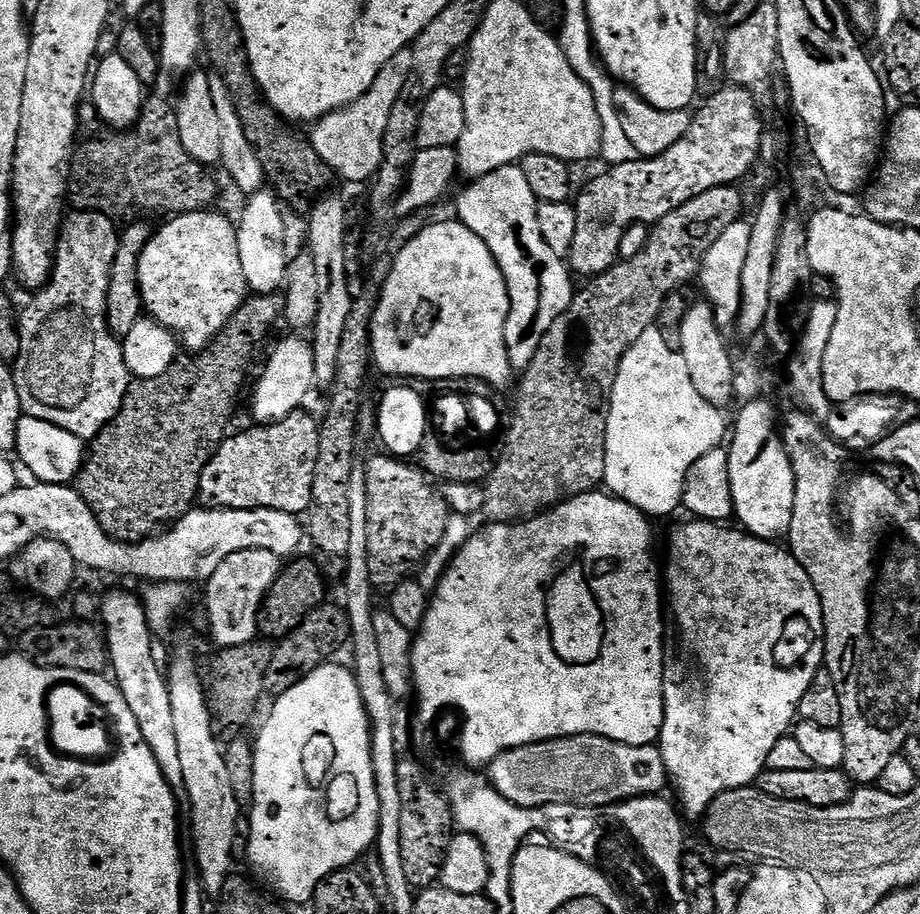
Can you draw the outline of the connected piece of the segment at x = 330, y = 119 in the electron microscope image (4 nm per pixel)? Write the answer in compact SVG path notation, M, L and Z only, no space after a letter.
M411 47L398 50L386 66L374 78L374 86L366 90L360 98L344 105L343 108L328 112L311 125L310 139L318 158L326 162L326 166L337 177L349 180L352 184L371 181L380 169L382 162L382 138L386 138L386 125L390 118L390 109L398 94L402 94L402 86L406 78L410 78L410 69L414 63Z

